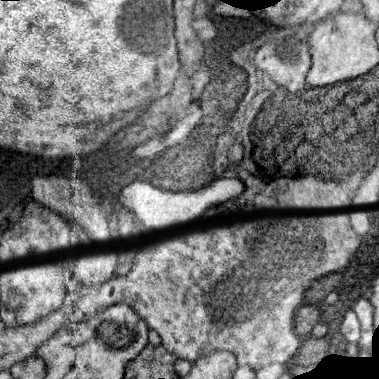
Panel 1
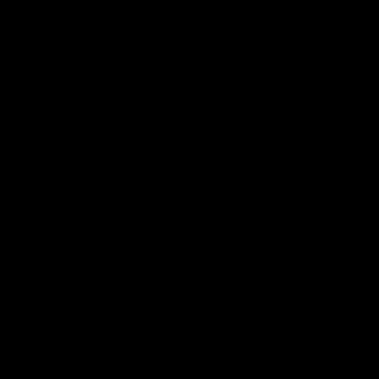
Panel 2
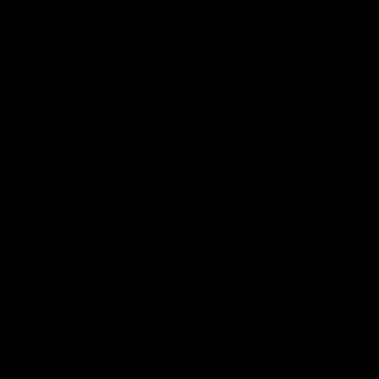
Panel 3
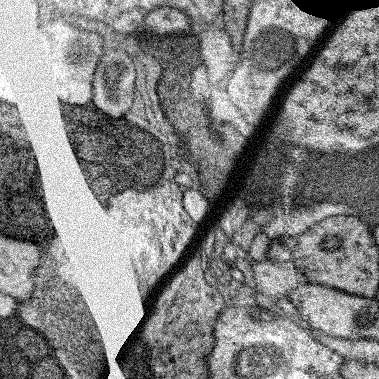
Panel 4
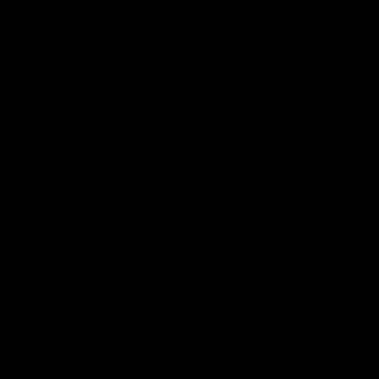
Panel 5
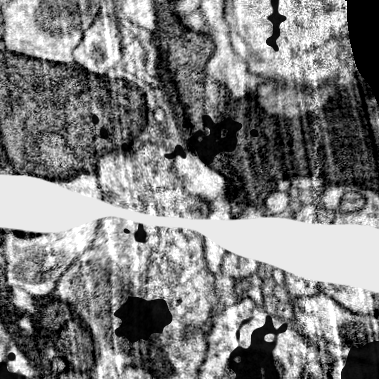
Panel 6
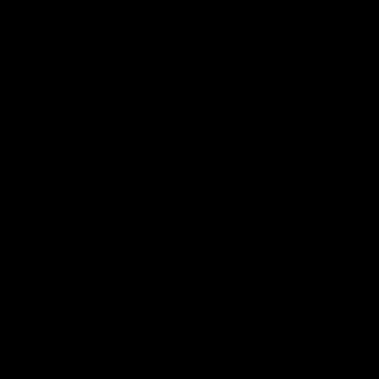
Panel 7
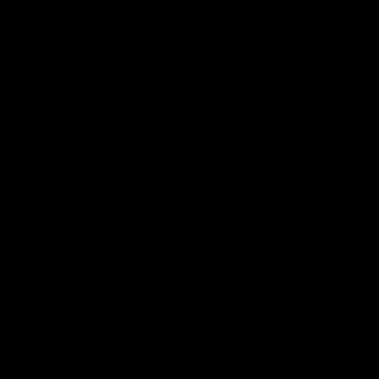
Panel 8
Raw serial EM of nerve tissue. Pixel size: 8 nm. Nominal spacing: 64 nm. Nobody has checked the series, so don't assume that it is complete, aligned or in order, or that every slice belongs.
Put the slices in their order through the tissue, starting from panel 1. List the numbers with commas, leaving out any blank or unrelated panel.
1, 4, 6

